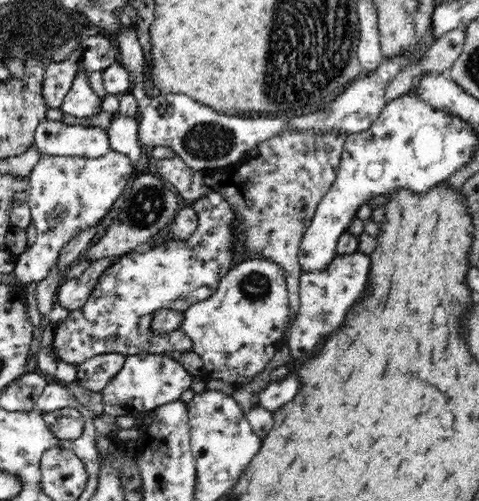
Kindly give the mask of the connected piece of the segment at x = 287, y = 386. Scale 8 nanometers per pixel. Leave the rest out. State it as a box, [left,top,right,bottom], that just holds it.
[258,373,301,413]

